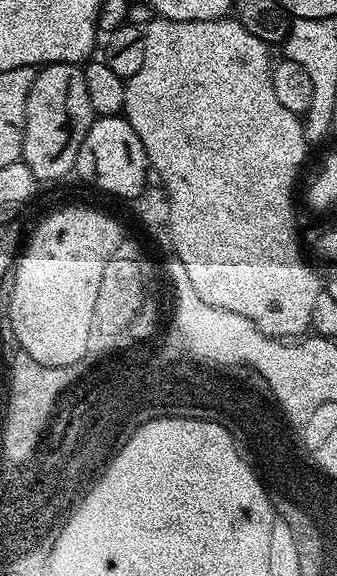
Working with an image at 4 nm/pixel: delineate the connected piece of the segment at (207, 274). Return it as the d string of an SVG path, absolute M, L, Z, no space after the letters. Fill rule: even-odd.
M157 17L145 28L143 36L145 41L145 61L141 69L133 73L131 79L126 80L125 105L122 114L128 125L137 133L141 145L147 154L147 161L152 172L159 174L163 182L162 190L165 192L165 223L171 226L171 243L175 246L175 255L183 266L182 274L189 284L193 294L213 305L217 309L225 309L229 313L241 313L241 317L249 317L260 331L266 335L284 341L292 337L299 337L311 326L313 305L317 302L321 290L319 275L303 260L299 252L299 239L295 236L295 178L307 159L309 144L303 136L303 125L300 116L289 113L281 101L277 101L277 93L273 93L273 58L269 52L268 44L263 43L249 29L245 29L239 20L234 17L209 19L199 21L189 19L175 21Z

